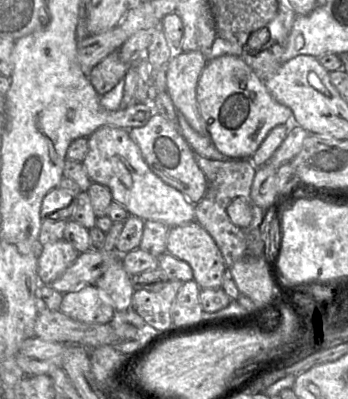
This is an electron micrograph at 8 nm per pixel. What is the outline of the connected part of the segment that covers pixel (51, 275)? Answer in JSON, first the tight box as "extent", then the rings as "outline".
{"extent":[37,239,79,285],"outline":[[[65,239],[49,242],[41,247],[37,274],[41,285],[49,285],[73,264],[79,253]]]}

